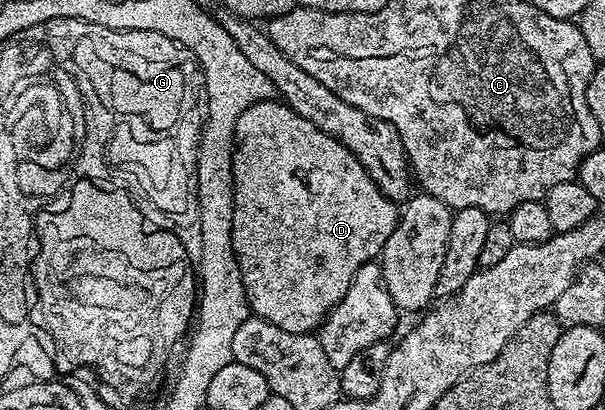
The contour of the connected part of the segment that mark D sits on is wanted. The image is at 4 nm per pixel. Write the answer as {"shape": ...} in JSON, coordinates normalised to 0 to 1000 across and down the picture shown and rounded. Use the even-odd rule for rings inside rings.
{"shape":[[[458,239],[430,244],[395,283],[388,359],[385,363],[385,607],[395,639],[398,685],[405,700],[405,724],[412,729],[417,768],[461,795],[461,805],[476,810],[516,812],[529,802],[544,759],[574,717],[587,668],[600,646],[621,637],[633,607],[640,580],[656,556],[660,507],[651,490],[641,488],[620,454],[620,444],[607,424],[607,415],[585,385],[574,363],[554,337],[547,337],[534,317],[527,317],[507,288],[479,263],[476,254]]]}

